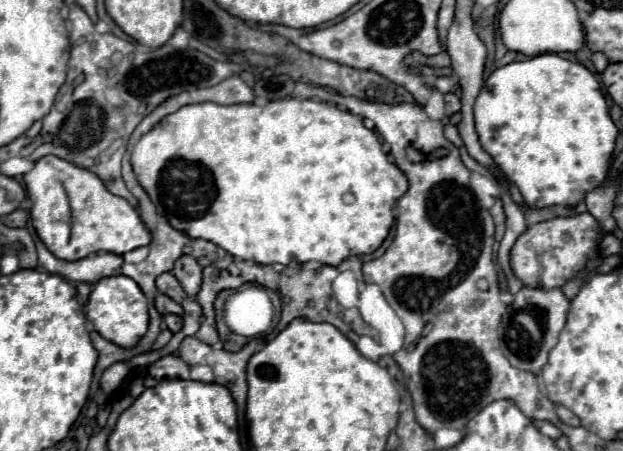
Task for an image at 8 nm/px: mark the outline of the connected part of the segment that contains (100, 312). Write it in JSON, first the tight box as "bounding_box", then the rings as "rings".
{"bounding_box":[84,274,150,350],"rings":[[[116,274],[116,276],[108,276],[108,278],[102,278],[100,282],[96,282],[92,286],[88,304],[84,308],[86,308],[88,320],[94,324],[94,330],[102,338],[110,340],[116,346],[124,346],[126,350],[136,346],[136,342],[140,342],[140,338],[148,330],[150,316],[148,316],[146,296],[142,294],[140,286],[128,276]]]}

